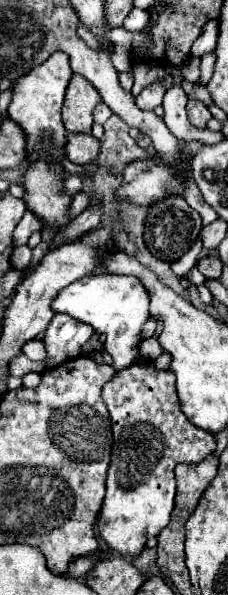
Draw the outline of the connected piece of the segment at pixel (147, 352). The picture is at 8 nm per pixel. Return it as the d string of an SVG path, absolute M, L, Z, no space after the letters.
M154 337L142 341L139 349L139 355L141 358L148 361L154 361L160 353L162 353L162 347L160 347L160 343L158 343Z

